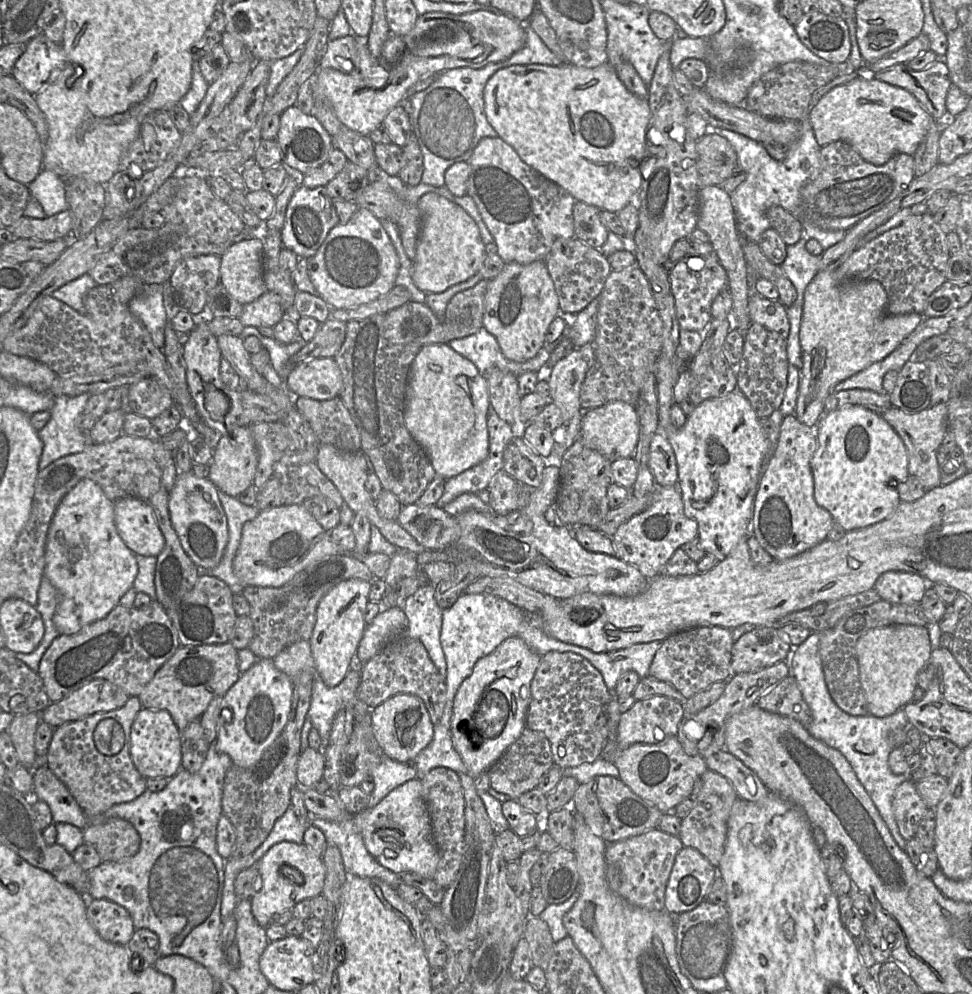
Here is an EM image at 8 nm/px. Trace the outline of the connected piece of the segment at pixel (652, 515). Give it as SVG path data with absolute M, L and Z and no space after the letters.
M677 485L655 487L649 506L620 525L611 539L615 556L637 568L647 579L651 579L659 574L661 567L678 548L697 538L697 535L697 522L685 516Z

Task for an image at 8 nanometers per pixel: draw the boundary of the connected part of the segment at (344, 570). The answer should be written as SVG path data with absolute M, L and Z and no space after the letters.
M336 554L311 562L280 587L245 586L241 595L250 606L249 617L254 626L254 636L247 649L259 659L273 659L290 644L309 641L320 599L333 586L350 578L371 581L374 576L366 564L353 554Z

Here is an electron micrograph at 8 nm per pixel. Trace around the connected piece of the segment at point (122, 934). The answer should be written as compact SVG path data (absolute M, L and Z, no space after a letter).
M87 899L87 918L102 939L127 946L134 933L128 911L107 899Z

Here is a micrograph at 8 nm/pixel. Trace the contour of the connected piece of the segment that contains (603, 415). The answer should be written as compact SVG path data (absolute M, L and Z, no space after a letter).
M616 400L601 407L584 411L578 438L586 447L599 452L613 462L619 458L634 458L638 435L639 418L635 406Z

